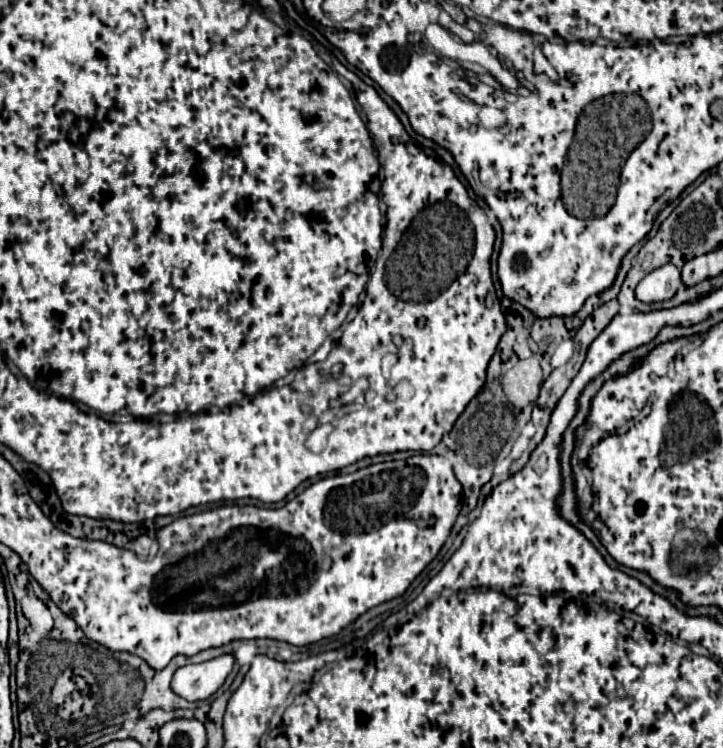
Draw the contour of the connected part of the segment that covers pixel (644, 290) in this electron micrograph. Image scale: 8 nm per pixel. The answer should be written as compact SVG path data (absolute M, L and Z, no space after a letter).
M665 263L641 279L641 283L635 289L635 295L637 299L651 303L651 301L669 299L679 287L681 287L679 269L671 263Z

